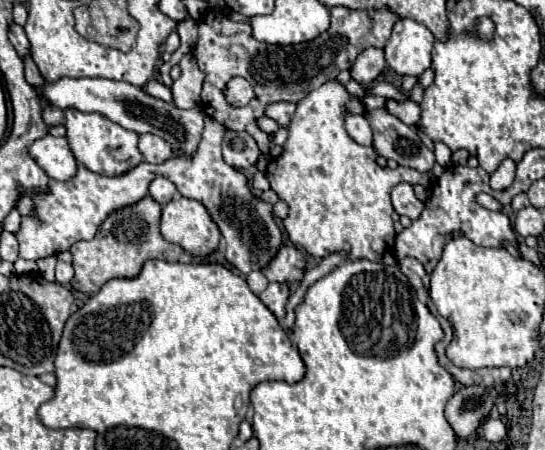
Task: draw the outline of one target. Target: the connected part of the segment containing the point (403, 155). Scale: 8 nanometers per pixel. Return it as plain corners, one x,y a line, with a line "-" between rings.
383,108
369,110
367,120
373,128
373,146
383,158
393,158
399,166
419,172
431,172
435,154
429,150
415,128
387,114

